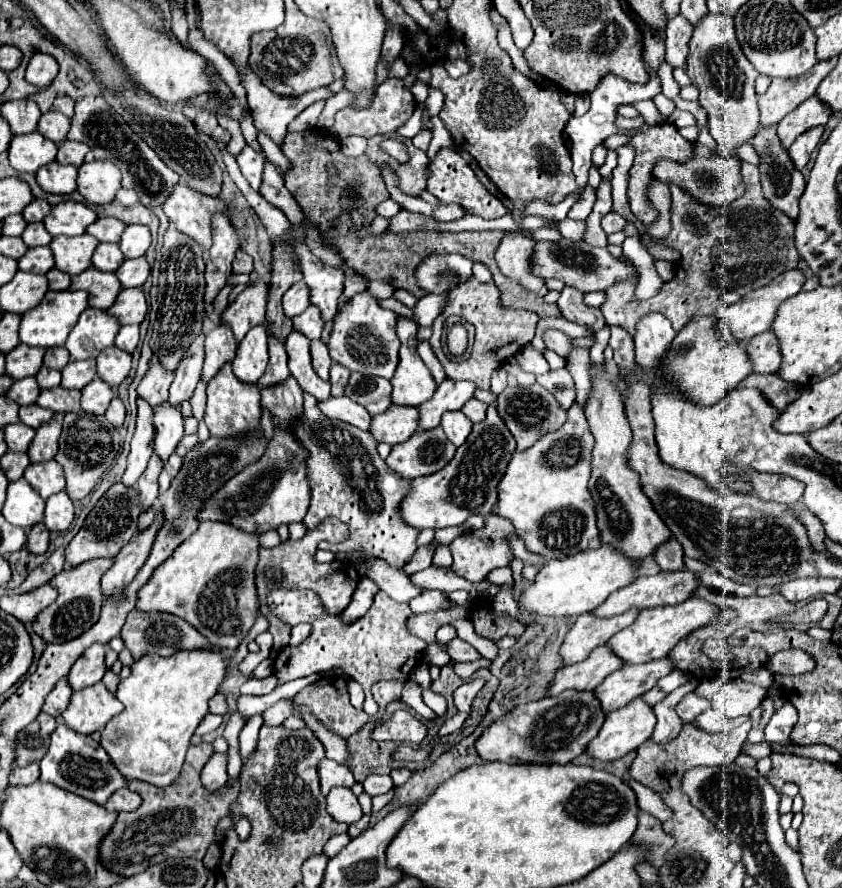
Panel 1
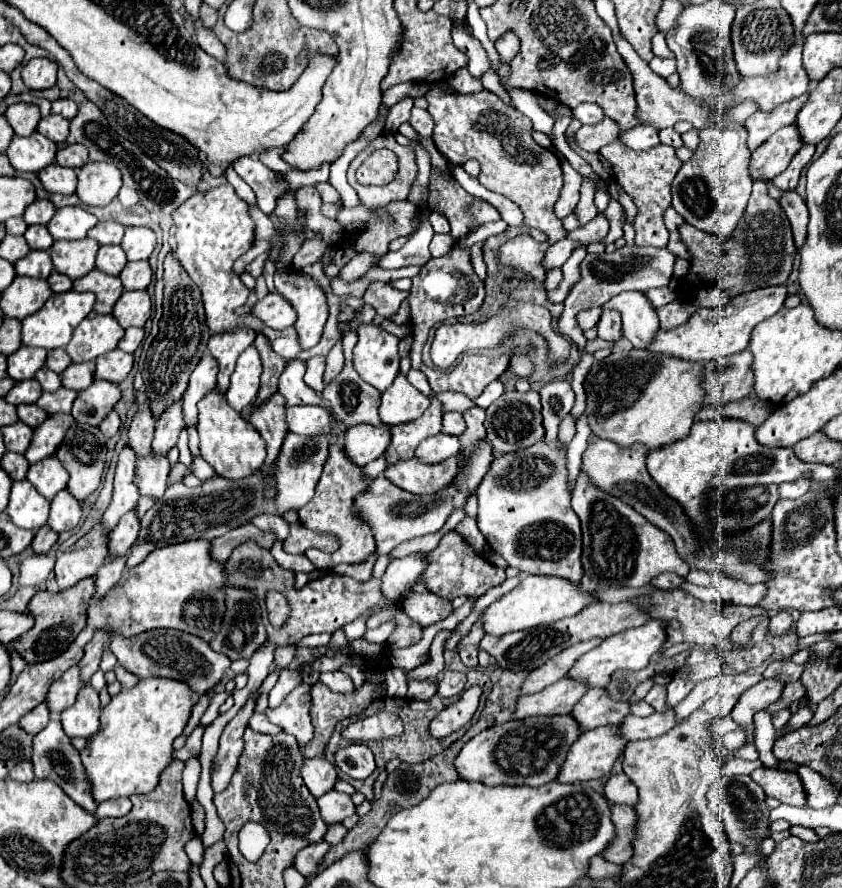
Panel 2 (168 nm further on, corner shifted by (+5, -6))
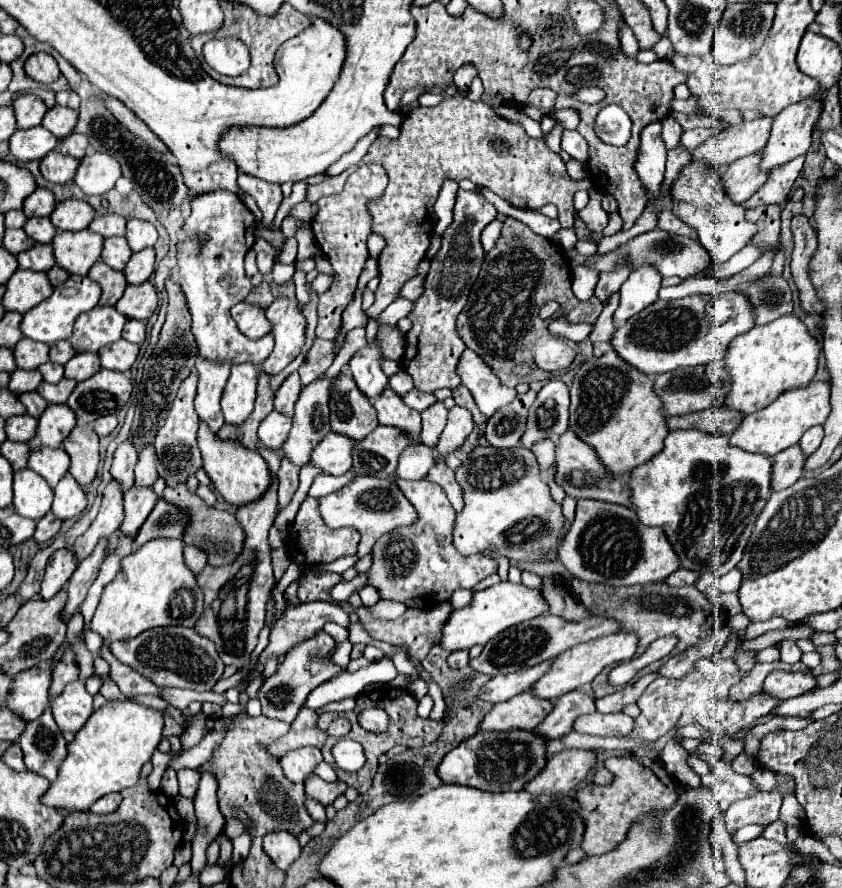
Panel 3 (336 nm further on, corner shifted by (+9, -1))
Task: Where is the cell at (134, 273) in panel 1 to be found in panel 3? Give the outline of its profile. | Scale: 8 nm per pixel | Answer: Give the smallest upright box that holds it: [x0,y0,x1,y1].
[123,248,155,284]

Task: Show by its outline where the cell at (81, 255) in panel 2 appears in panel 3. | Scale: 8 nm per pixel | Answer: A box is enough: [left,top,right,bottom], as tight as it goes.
[51,230,103,276]

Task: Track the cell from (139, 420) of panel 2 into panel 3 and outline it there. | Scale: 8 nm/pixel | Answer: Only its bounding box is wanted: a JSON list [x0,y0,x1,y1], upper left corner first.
[111,440,137,492]

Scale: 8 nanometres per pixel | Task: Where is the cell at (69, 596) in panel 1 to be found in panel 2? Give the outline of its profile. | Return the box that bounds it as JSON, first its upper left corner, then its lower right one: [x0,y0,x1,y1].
[13,577,95,663]

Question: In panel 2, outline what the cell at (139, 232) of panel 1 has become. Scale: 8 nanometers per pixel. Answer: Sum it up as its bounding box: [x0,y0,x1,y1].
[121,227,155,261]

